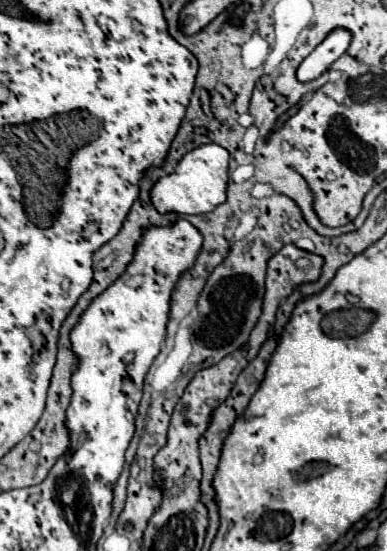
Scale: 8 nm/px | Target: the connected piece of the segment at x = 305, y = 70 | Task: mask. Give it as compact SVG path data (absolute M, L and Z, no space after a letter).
M335 29L321 45L317 45L307 57L305 61L299 65L297 69L297 81L305 83L305 81L313 81L317 79L323 71L329 69L329 65L333 61L337 61L345 51L347 45L351 43L351 33L347 33L345 29Z

